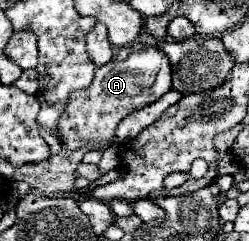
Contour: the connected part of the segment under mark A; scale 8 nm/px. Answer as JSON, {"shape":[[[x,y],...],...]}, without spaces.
{"shape":[[[135,42],[125,46],[107,62],[103,68],[97,68],[93,82],[69,94],[65,112],[59,116],[57,134],[67,150],[79,150],[89,142],[109,142],[115,136],[115,128],[119,122],[135,110],[141,110],[155,100],[159,100],[165,92],[171,90],[171,64],[167,54],[155,46]]]}

